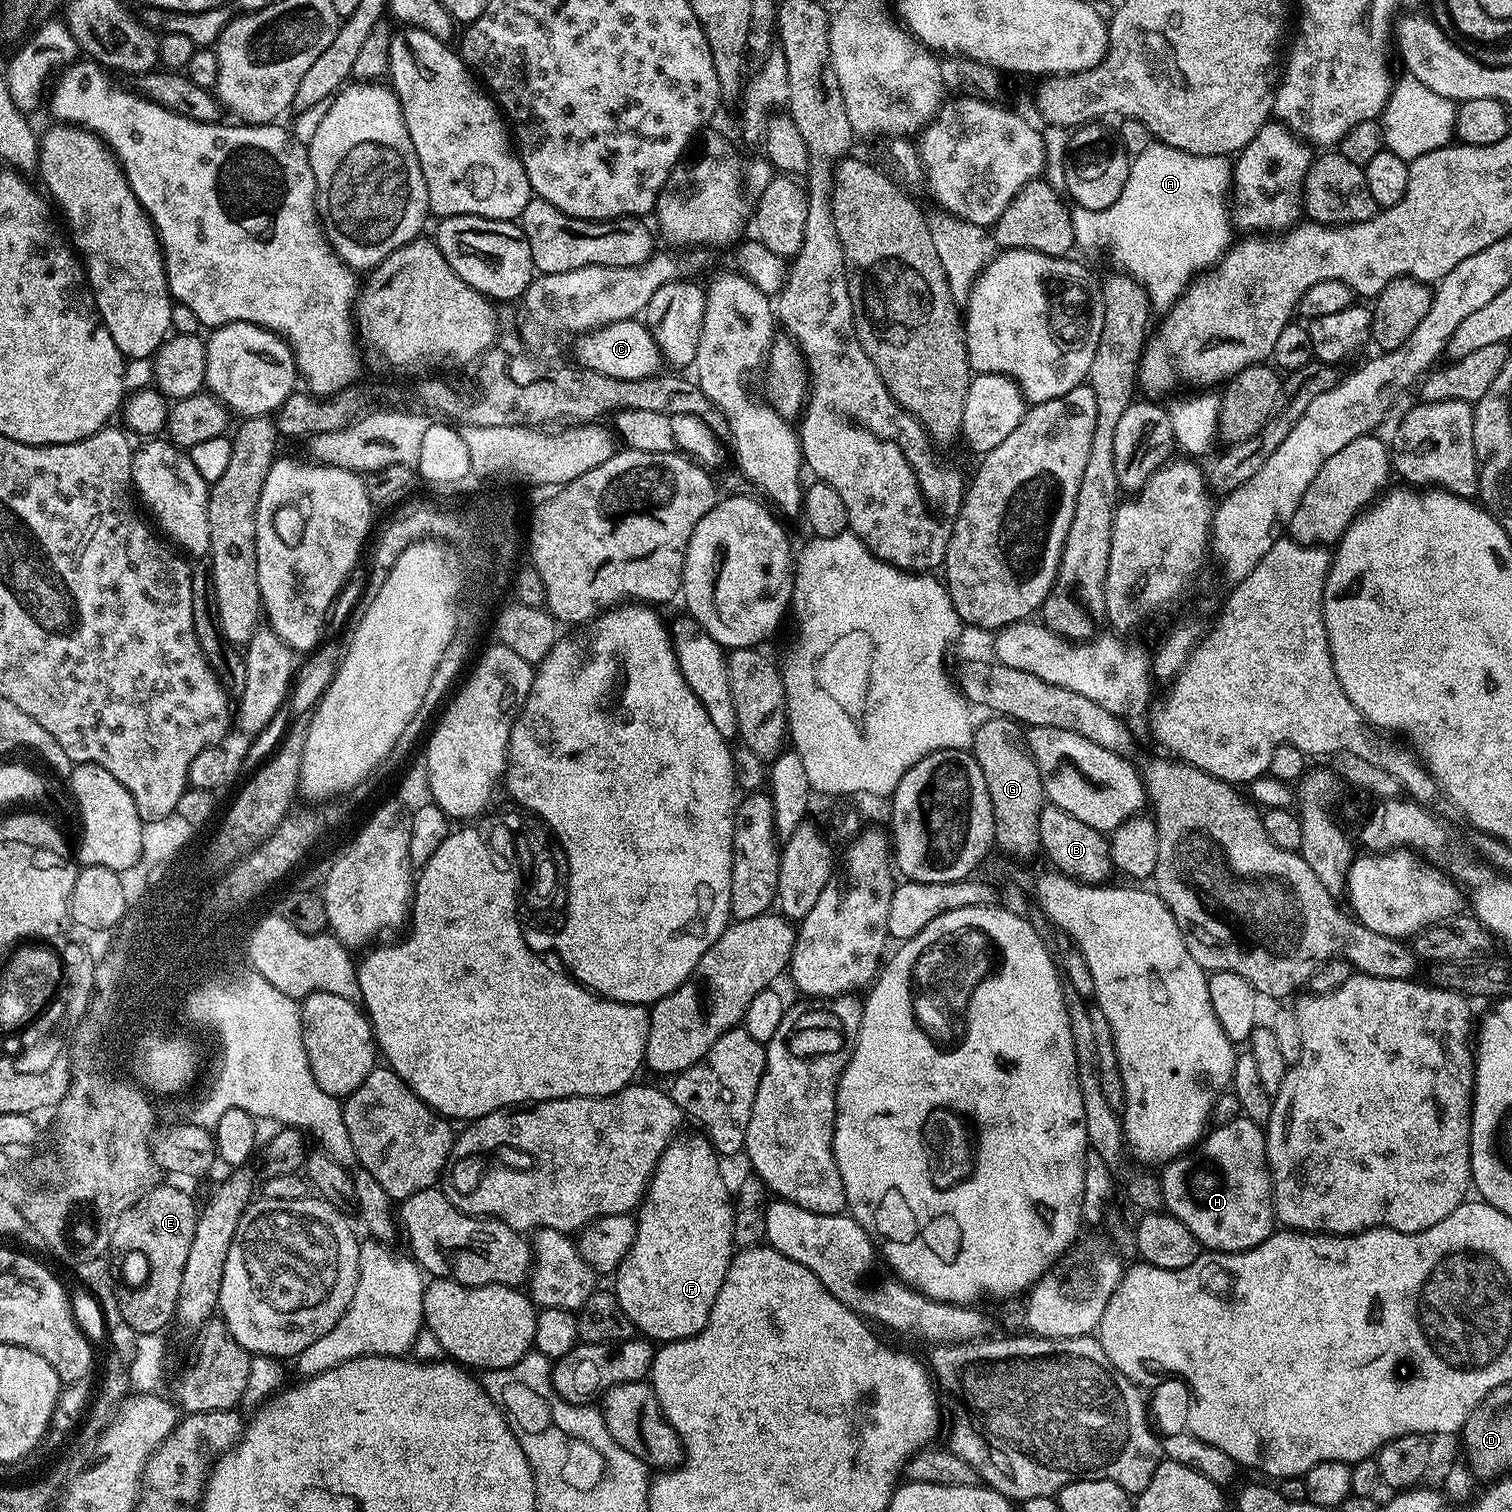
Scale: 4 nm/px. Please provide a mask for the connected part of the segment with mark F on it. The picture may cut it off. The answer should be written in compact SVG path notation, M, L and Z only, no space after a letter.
M697 1134L684 1136L681 1140L680 1137L673 1139L656 1163L656 1170L648 1181L644 1198L635 1213L636 1237L633 1238L626 1258L620 1261L620 1267L614 1273L614 1295L622 1310L632 1320L637 1333L653 1342L685 1340L697 1336L708 1325L714 1298L718 1298L718 1290L722 1290L722 1282L734 1255L734 1200L720 1173L720 1163L721 1157L707 1136Z

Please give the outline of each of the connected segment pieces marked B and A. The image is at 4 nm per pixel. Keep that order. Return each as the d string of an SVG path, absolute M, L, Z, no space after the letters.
M1048 804L1038 818L1038 834L1043 855L1052 859L1051 867L1062 876L1077 880L1080 884L1100 886L1108 875L1114 872L1110 840L1105 833L1086 826L1086 822L1078 822L1066 810Z
M1153 142L1146 146L1146 150L1135 153L1131 157L1128 165L1126 186L1122 186L1122 194L1118 194L1116 201L1097 212L1089 208L1080 208L1078 215L1075 217L1074 224L1080 230L1083 230L1083 228L1093 228L1092 236L1088 236L1084 240L1085 246L1092 248L1095 244L1106 244L1112 250L1113 256L1125 267L1123 269L1144 286L1144 290L1148 293L1153 305L1164 304L1163 306L1170 306L1176 300L1176 297L1180 296L1188 284L1192 282L1194 275L1211 269L1233 243L1234 235L1232 236L1232 228L1234 229L1234 220L1230 215L1230 189L1233 187L1233 184L1234 164L1229 157L1195 156L1189 152L1178 150L1169 144Z

